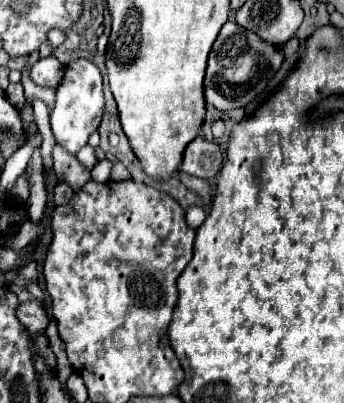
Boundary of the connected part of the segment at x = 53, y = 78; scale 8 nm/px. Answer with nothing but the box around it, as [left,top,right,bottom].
[30,55,64,87]

